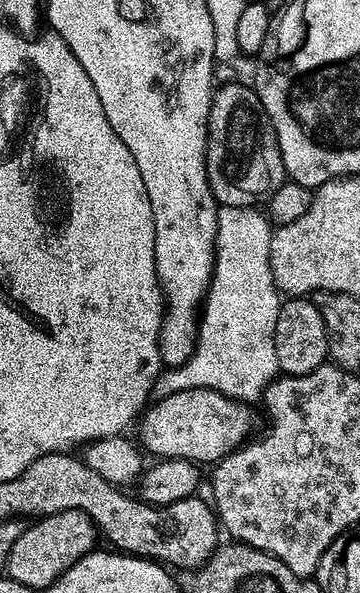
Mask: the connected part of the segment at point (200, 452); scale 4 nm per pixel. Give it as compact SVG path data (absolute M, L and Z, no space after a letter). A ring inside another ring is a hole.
M206 387L198 388L179 389L176 393L161 398L159 405L152 404L142 414L138 422L138 440L145 449L147 444L148 451L159 453L155 455L160 458L176 457L196 463L218 463L252 436L251 428L255 425L255 417L251 414L250 404L234 401L233 398Z

